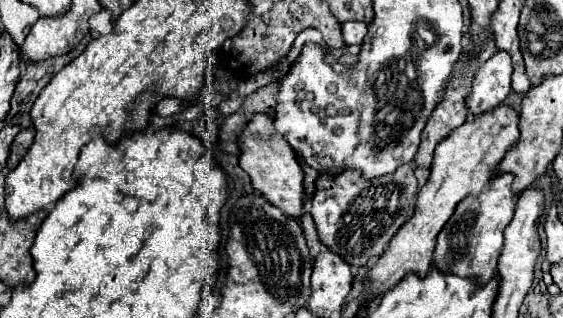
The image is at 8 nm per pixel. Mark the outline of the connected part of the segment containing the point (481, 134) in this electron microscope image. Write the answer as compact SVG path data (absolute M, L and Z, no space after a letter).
M501 104L489 112L475 116L471 122L461 124L443 142L439 142L431 166L431 176L419 192L413 216L399 228L399 232L389 242L389 248L365 276L367 280L371 280L371 286L367 288L371 296L379 296L391 290L409 272L417 272L419 276L425 276L425 272L429 272L437 234L453 214L455 206L465 196L469 196L469 192L481 192L481 188L485 188L485 180L493 176L505 152L519 140L519 120L521 116L515 108Z

